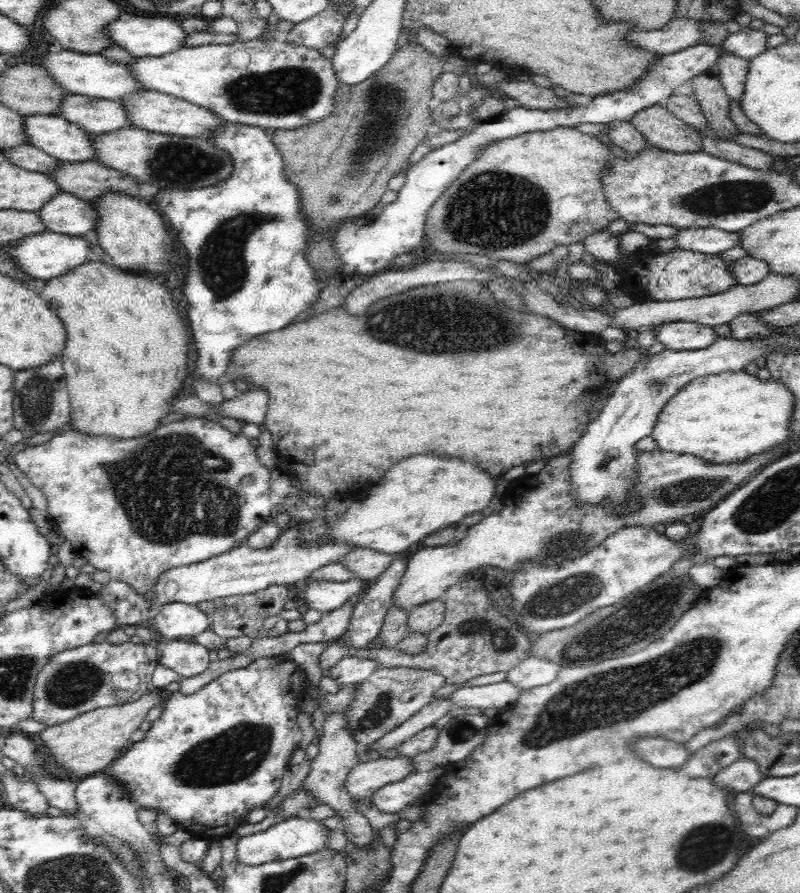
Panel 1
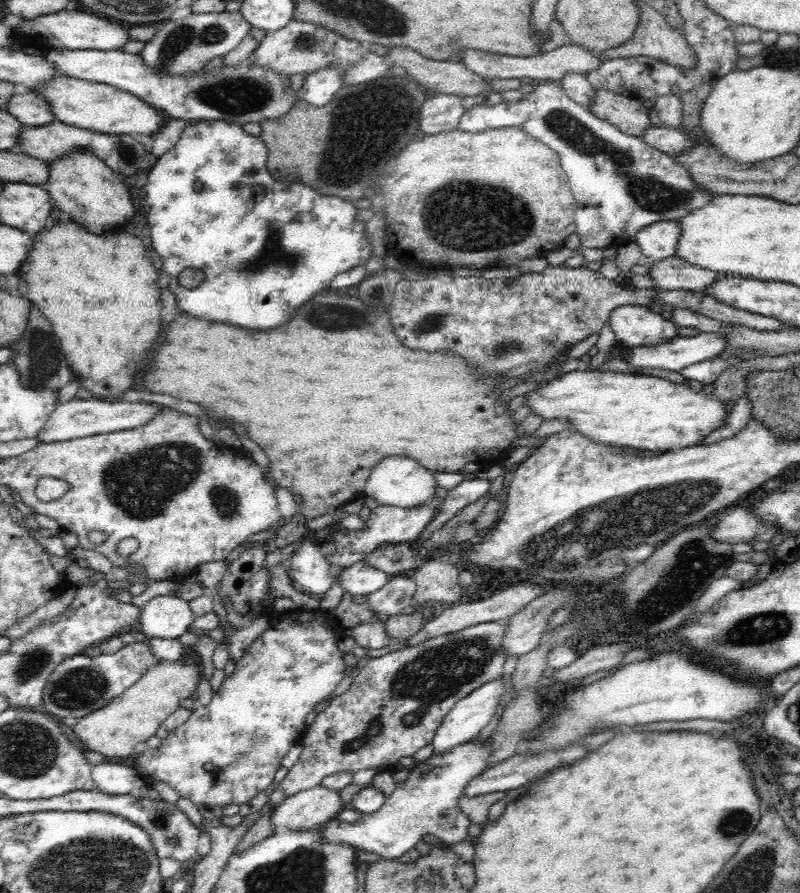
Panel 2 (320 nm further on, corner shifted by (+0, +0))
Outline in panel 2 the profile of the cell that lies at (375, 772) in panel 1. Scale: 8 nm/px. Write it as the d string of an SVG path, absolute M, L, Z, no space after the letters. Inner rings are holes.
M320 785L300 791L294 796L286 797L282 804L272 808L270 820L274 832L302 831L321 826L330 819L336 818L336 812L342 808L338 791L326 789Z

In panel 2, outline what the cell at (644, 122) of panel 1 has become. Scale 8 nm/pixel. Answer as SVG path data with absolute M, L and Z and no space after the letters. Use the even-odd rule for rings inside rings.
M595 89L593 102L586 108L623 134L632 137L642 137L654 123L648 118L647 108L642 103L604 89Z

